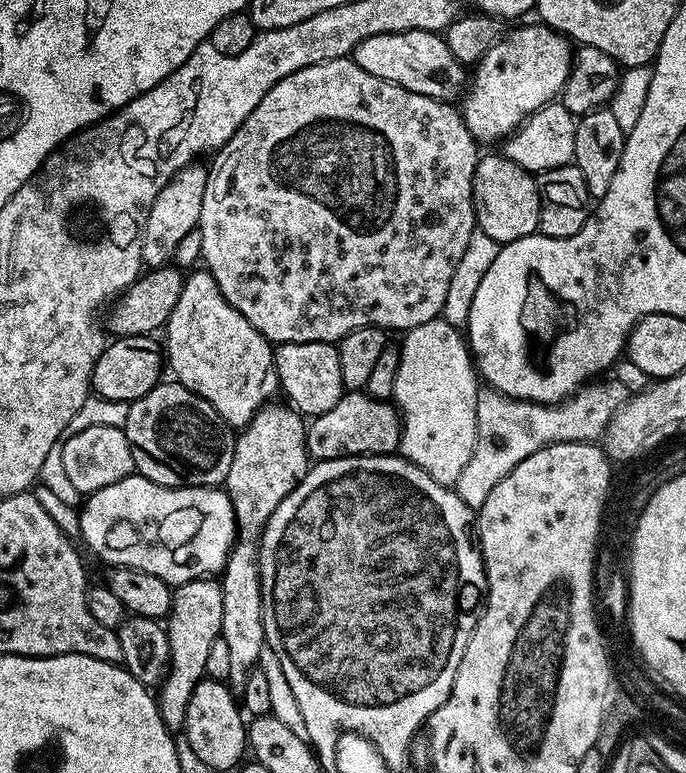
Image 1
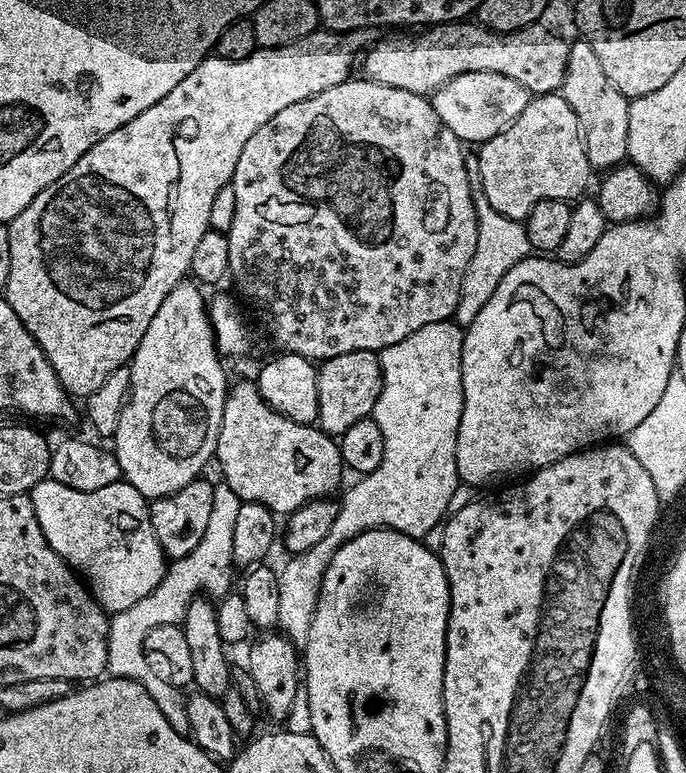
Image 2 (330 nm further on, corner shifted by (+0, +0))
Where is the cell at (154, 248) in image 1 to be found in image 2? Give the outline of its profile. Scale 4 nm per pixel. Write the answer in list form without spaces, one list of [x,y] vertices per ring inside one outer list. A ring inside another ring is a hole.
[[[185,282],[174,286],[174,290],[170,290],[170,294],[166,294],[166,302],[162,302],[162,306],[158,306],[158,314],[154,314],[154,319],[150,321],[150,327],[146,329],[146,334],[142,334],[142,342],[138,342],[138,350],[132,355],[132,359],[127,365],[128,373],[130,374],[128,398],[124,401],[124,408],[120,411],[120,417],[118,418],[118,426],[114,437],[114,443],[116,443],[114,451],[116,453],[116,461],[120,467],[121,477],[130,486],[134,486],[134,490],[138,490],[138,494],[142,494],[144,499],[149,502],[174,494],[178,490],[185,488],[190,482],[194,482],[203,473],[200,471],[207,466],[208,460],[210,464],[210,461],[216,455],[218,430],[222,426],[222,410],[228,397],[230,379],[228,380],[227,374],[224,373],[225,361],[220,353],[216,351],[216,335],[212,332],[212,323],[208,317],[206,296],[204,300],[204,296],[199,290],[201,291],[195,283]]]

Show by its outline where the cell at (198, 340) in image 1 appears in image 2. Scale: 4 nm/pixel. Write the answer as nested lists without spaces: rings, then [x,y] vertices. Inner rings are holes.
[[[240,380],[231,385],[228,390],[228,397],[224,403],[222,410],[222,426],[218,430],[218,442],[216,443],[215,463],[220,463],[220,472],[223,483],[230,486],[230,490],[234,490],[234,494],[238,494],[241,502],[249,500],[250,502],[258,502],[262,506],[266,506],[271,512],[277,514],[291,514],[294,510],[301,508],[303,504],[309,504],[311,500],[328,498],[333,495],[332,491],[340,484],[340,479],[346,476],[344,459],[340,457],[340,445],[328,433],[323,432],[316,424],[303,424],[302,422],[294,422],[290,418],[286,418],[282,414],[278,414],[270,407],[262,398],[262,394],[258,390],[258,386],[251,380]]]

